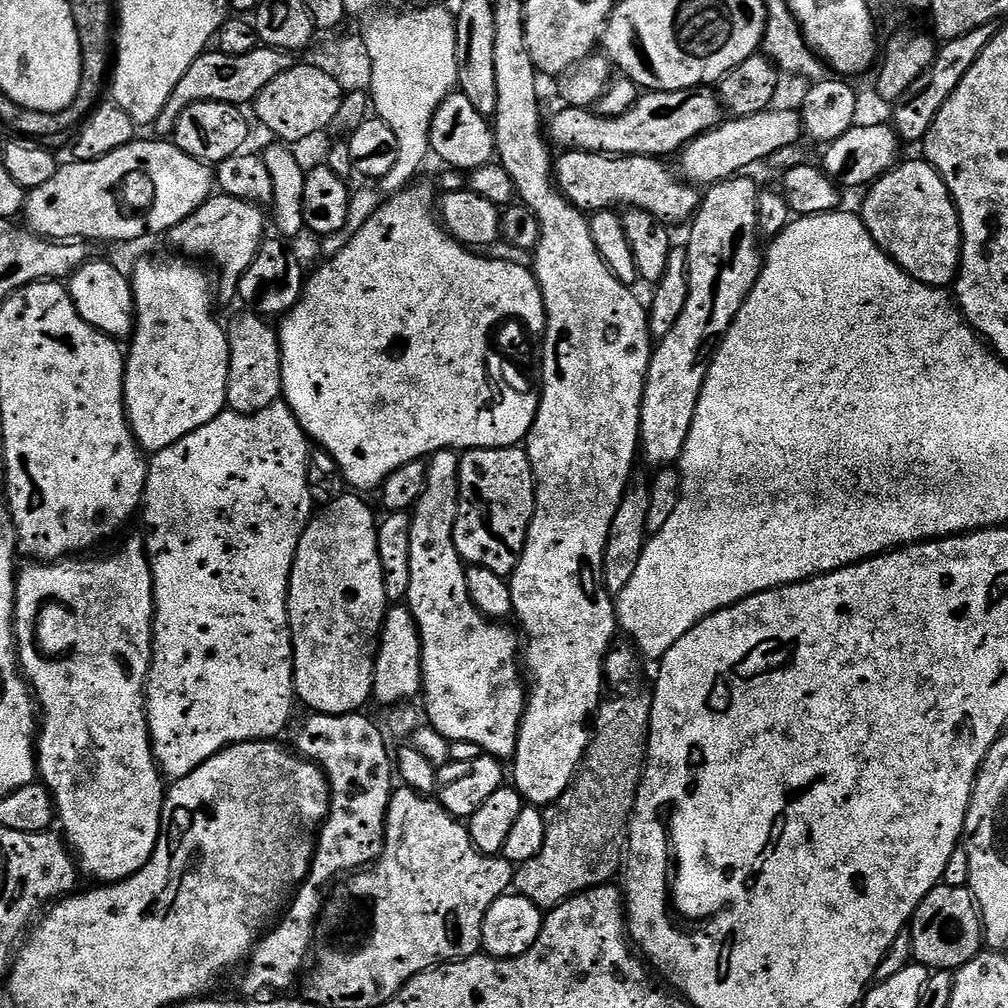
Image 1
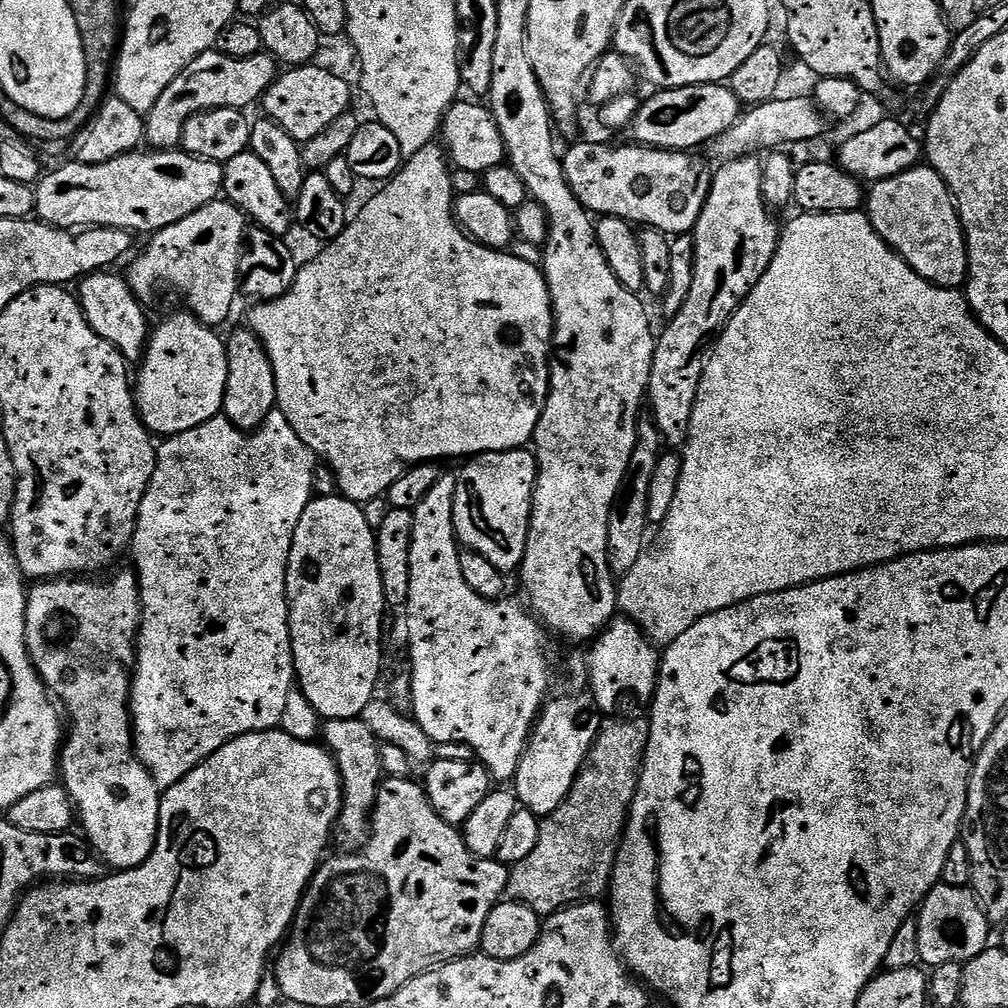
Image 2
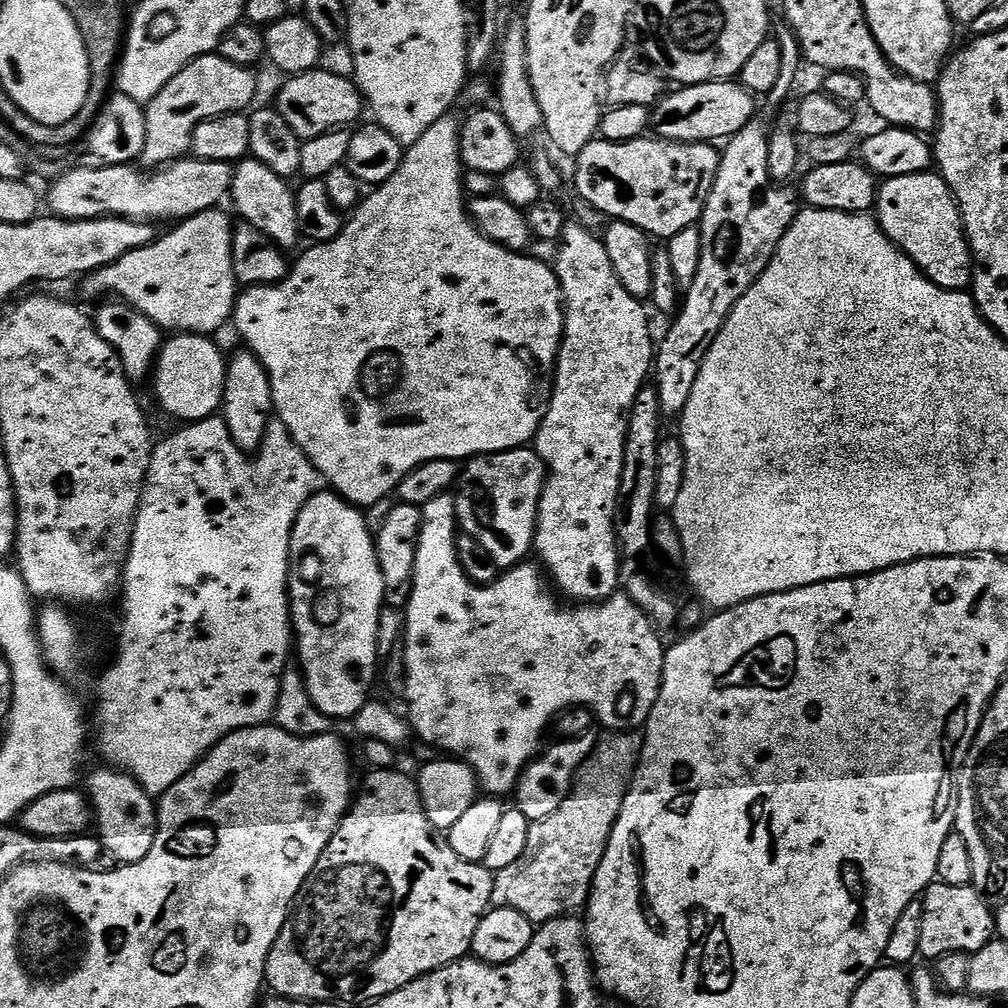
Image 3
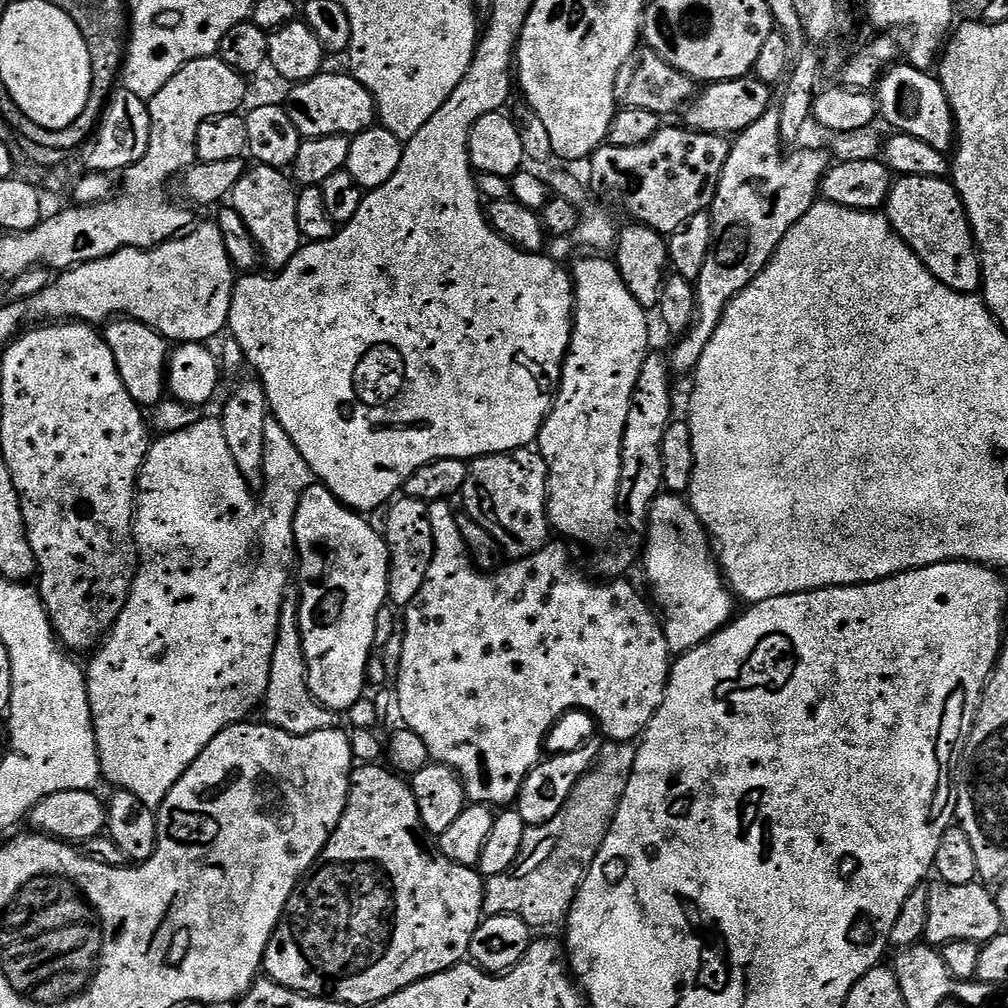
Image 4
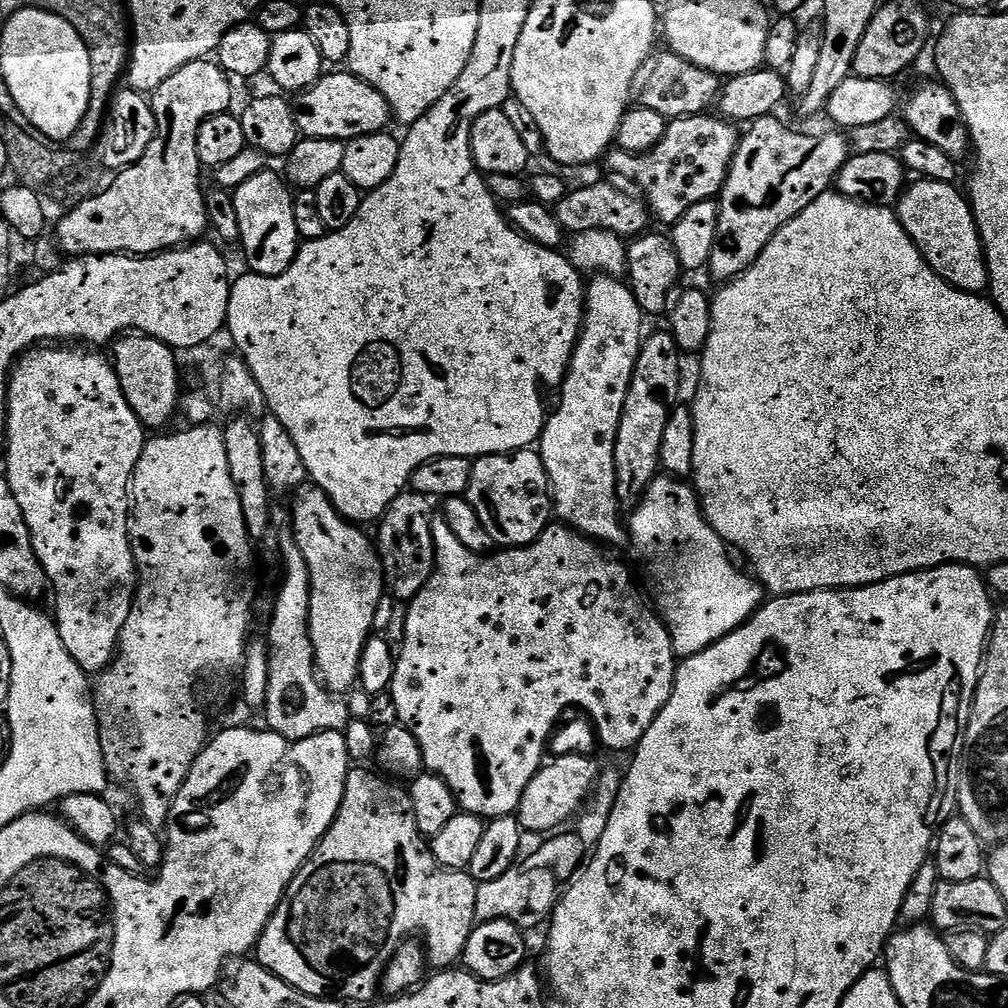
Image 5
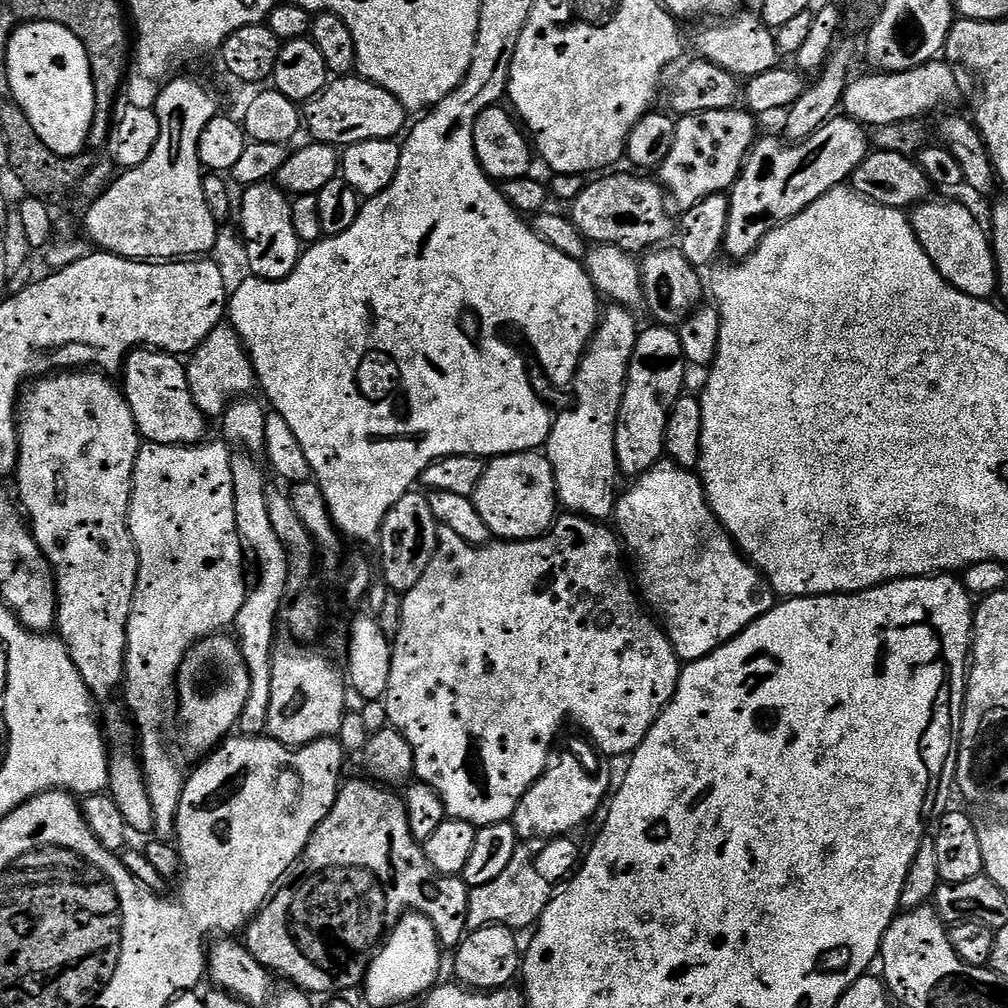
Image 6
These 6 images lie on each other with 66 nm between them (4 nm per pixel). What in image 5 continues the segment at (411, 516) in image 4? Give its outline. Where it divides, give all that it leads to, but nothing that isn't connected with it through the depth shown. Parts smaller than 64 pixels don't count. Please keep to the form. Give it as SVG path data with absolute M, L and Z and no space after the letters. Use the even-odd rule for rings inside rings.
M405 490L390 502L384 515L378 521L380 540L378 551L384 563L386 588L397 601L411 602L426 586L436 565L436 547L432 533L433 501L420 492Z

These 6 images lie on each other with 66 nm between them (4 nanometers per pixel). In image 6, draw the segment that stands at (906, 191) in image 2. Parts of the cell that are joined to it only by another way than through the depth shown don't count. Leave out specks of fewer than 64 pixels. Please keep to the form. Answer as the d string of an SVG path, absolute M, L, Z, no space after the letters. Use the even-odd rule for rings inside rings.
M929 198L923 204L911 209L912 229L922 242L930 262L962 294L970 294L970 298L992 300L997 295L1000 279L996 273L996 253L992 251L989 233L980 225L980 220L964 204L956 200L935 200Z

